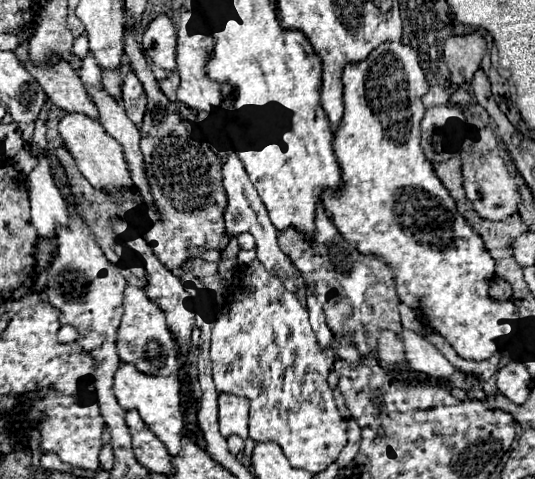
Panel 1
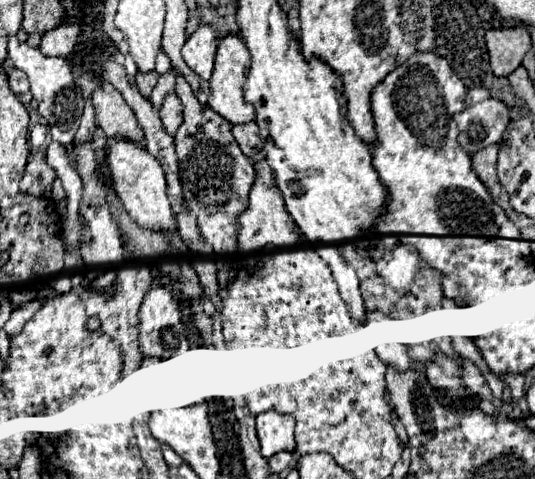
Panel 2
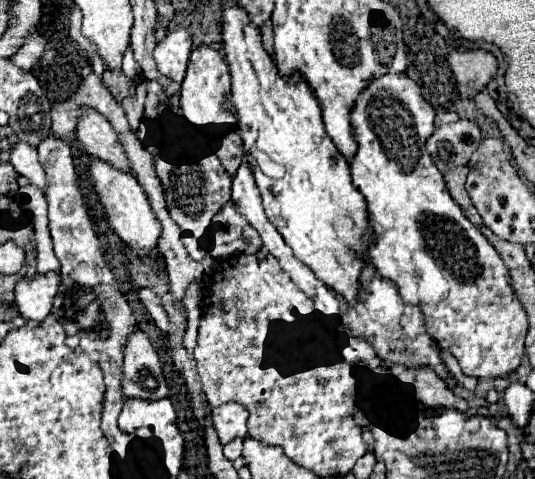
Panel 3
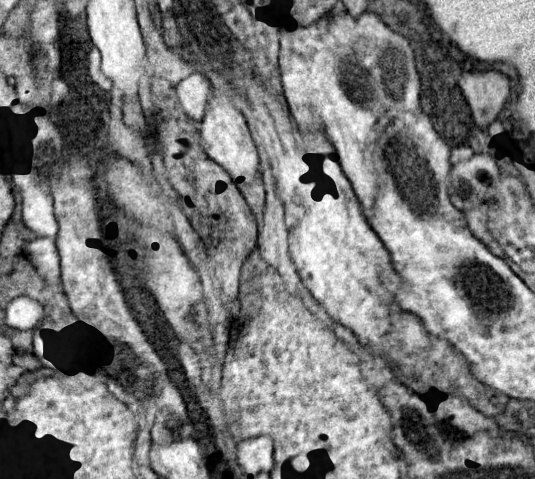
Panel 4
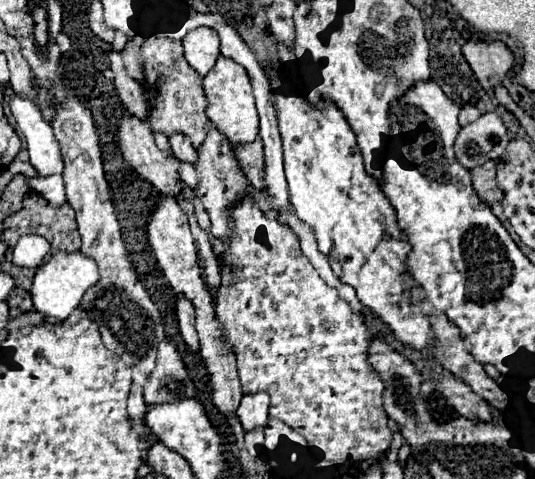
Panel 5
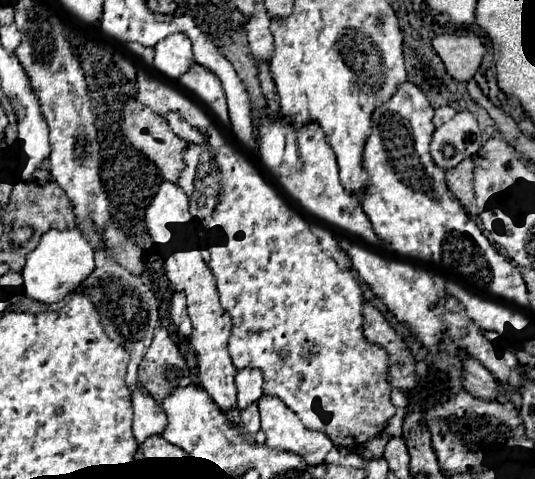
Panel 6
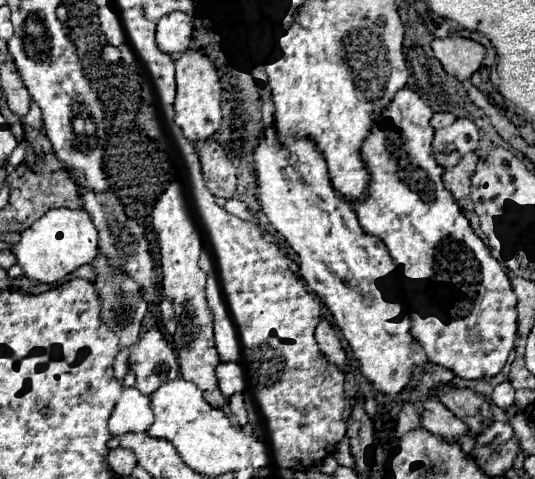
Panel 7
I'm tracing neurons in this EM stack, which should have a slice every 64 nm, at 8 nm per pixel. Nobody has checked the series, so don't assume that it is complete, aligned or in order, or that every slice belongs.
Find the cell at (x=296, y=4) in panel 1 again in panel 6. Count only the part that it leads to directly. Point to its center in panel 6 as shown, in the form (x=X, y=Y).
(x=338, y=58)

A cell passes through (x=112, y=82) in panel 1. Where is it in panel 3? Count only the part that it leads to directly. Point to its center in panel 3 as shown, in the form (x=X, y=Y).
(x=119, y=84)

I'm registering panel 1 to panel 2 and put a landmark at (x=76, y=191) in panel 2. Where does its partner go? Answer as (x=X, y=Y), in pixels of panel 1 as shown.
(x=40, y=161)

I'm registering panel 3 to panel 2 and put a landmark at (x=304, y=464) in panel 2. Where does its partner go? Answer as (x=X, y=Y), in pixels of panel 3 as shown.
(x=255, y=456)

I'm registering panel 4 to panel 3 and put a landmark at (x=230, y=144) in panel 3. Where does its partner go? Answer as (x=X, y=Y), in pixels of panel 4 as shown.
(x=253, y=181)

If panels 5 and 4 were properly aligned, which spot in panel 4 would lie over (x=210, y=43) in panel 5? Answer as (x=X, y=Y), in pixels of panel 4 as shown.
(x=204, y=90)

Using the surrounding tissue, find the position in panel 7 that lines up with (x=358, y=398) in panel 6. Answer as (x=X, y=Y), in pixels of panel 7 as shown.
(x=305, y=419)

